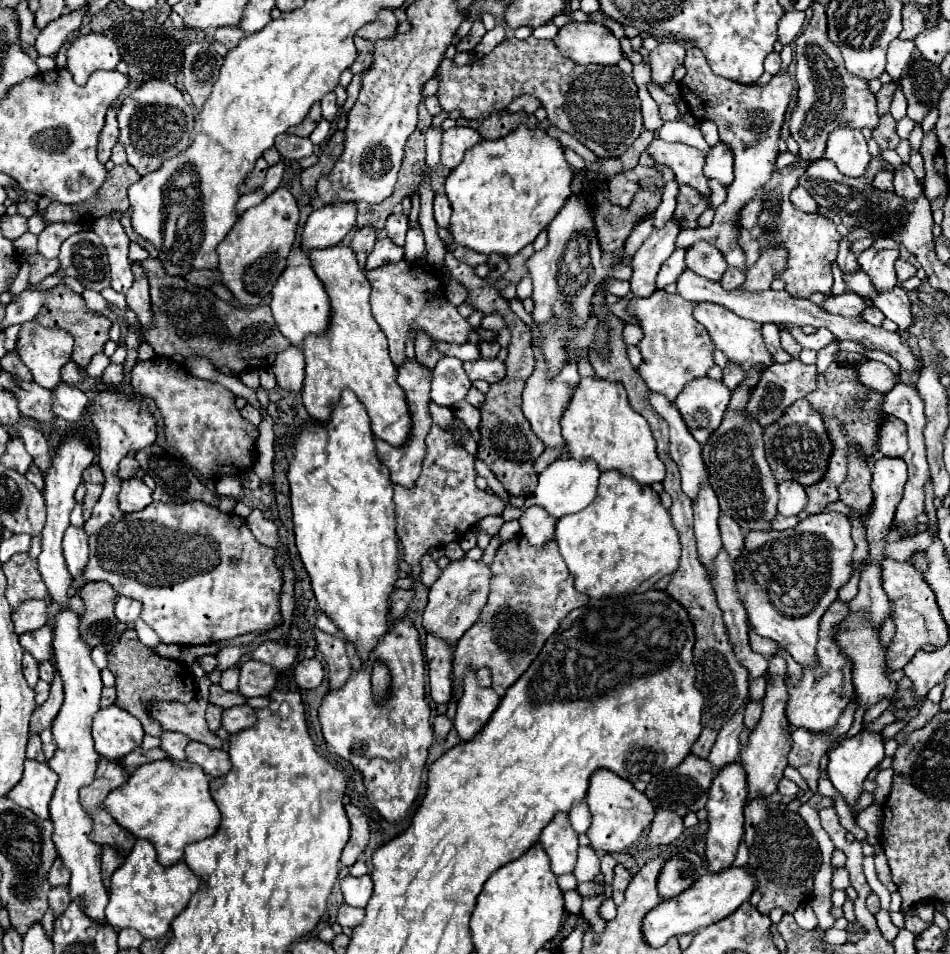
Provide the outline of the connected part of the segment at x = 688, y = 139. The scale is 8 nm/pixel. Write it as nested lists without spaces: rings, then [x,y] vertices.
[[[676,120],[676,122],[664,122],[662,130],[658,132],[658,136],[664,140],[664,142],[682,142],[682,144],[688,144],[692,148],[698,148],[702,152],[708,152],[708,144],[706,140],[702,138],[700,130],[698,128],[692,128],[688,126],[684,120]]]

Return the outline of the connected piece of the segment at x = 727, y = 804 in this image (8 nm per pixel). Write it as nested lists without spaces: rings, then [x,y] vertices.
[[[732,762],[726,768],[722,768],[720,772],[716,772],[716,776],[712,780],[712,788],[710,788],[710,798],[706,804],[708,832],[704,836],[704,840],[706,840],[704,860],[708,862],[708,872],[716,874],[716,872],[722,872],[732,866],[736,852],[738,852],[738,844],[744,834],[744,814],[742,812],[744,812],[746,796],[748,796],[746,772],[740,762]]]

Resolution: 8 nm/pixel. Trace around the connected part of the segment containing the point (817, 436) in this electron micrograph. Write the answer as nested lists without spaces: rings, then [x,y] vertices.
[[[796,400],[796,404],[788,406],[776,424],[764,428],[764,444],[766,460],[778,484],[784,480],[796,480],[806,488],[824,478],[824,468],[828,468],[828,452],[832,452],[832,440],[828,440],[828,432],[824,432],[820,412],[814,412],[808,400]]]

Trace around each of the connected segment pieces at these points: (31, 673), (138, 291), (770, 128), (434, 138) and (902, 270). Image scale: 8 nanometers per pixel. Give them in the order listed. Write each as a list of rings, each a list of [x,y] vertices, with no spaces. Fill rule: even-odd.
[[[24,652],[22,668],[24,668],[24,678],[26,678],[28,686],[30,686],[30,688],[34,688],[34,686],[36,686],[36,682],[38,682],[38,662],[34,660],[34,656],[32,656],[32,654]]]
[[[132,262],[132,274],[134,274],[134,284],[126,292],[128,308],[132,308],[136,312],[142,326],[150,326],[152,324],[152,312],[150,312],[148,278],[144,276],[144,268],[140,268],[138,262]]]
[[[690,46],[686,50],[686,76],[680,82],[680,94],[686,100],[690,112],[702,122],[712,120],[718,126],[720,140],[726,142],[734,150],[734,182],[728,186],[728,198],[722,206],[716,208],[714,222],[708,228],[686,228],[678,234],[676,246],[678,248],[690,248],[694,242],[710,242],[720,248],[724,260],[728,266],[746,270],[746,256],[744,250],[738,246],[738,228],[736,228],[736,216],[740,214],[740,208],[754,196],[756,188],[764,186],[770,180],[770,174],[774,172],[774,160],[778,154],[778,138],[780,138],[780,126],[784,122],[784,112],[788,108],[790,96],[792,96],[792,80],[788,72],[774,74],[768,86],[744,86],[738,82],[732,82],[728,78],[716,76],[704,54]]]
[[[430,126],[426,132],[426,164],[430,168],[440,164],[440,140],[442,140],[442,128]]]
[[[896,260],[894,268],[896,268],[898,282],[904,282],[904,280],[908,280],[908,278],[912,278],[916,274],[916,268],[910,262],[906,262],[906,260]]]

